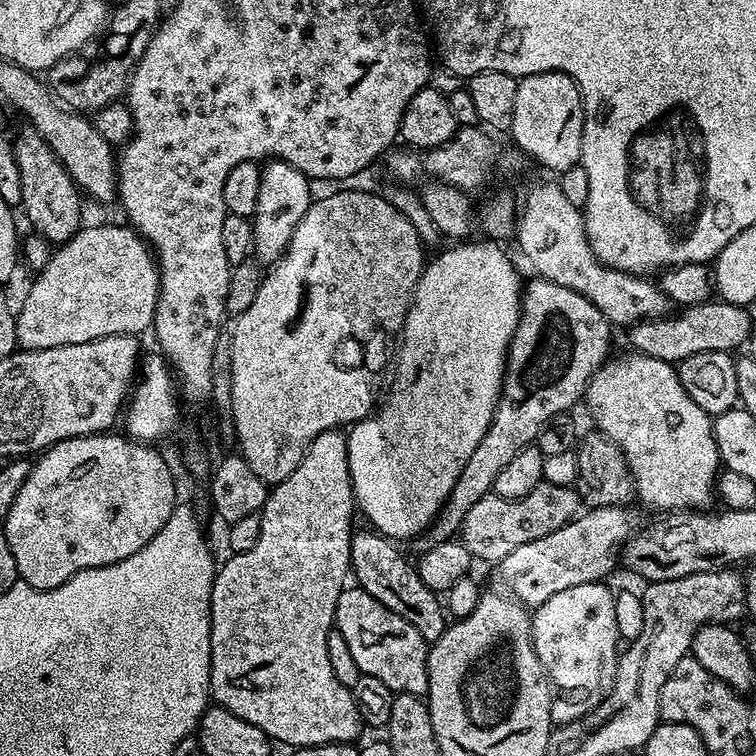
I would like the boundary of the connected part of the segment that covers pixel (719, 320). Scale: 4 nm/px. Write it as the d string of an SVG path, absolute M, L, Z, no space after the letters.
M707 302L705 304L690 305L679 309L680 316L669 314L657 317L660 321L660 360L670 365L683 362L694 354L703 352L731 353L745 343L754 325L748 317L749 309L739 304L725 304L723 302Z

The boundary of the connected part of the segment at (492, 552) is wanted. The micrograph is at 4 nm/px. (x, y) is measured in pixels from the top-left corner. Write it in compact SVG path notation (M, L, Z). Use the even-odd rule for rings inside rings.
M542 482L534 486L534 490L526 494L526 498L517 500L507 500L491 491L479 498L478 502L471 507L470 512L466 514L462 529L462 543L477 561L497 562L513 553L518 546L553 534L564 524L575 519L581 508L580 493L572 486ZM562 496L566 496L564 504L562 504Z

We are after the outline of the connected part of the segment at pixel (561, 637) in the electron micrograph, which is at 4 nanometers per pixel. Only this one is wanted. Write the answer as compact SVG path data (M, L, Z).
M586 582L584 585L571 586L546 602L538 605L531 613L532 645L542 662L553 689L569 692L572 697L555 705L554 712L561 721L579 720L588 712L593 712L602 701L607 700L609 685L606 681L615 673L618 659L618 647L621 643L618 634L618 622L614 622L614 602L616 597L607 583Z

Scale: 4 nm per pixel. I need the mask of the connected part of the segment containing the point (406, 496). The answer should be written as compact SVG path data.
M460 242L455 246L448 246L441 256L436 256L424 265L424 272L420 275L420 281L416 287L416 294L412 298L412 305L408 307L408 315L404 317L402 334L402 346L398 349L398 355L394 360L394 372L396 368L396 381L392 384L392 393L388 401L381 403L373 411L371 416L364 420L357 420L351 425L348 437L348 466L352 479L352 495L357 509L364 511L367 522L377 533L387 537L393 542L408 540L411 536L427 533L429 525L435 520L440 508L447 502L448 496L454 490L454 484L458 476L462 474L467 460L486 434L491 420L495 416L496 407L499 404L500 393L504 388L505 368L507 366L508 348L511 346L512 336L521 318L522 281L512 265L512 260L503 252L501 245L496 242L484 242L488 244L472 244L473 242Z

